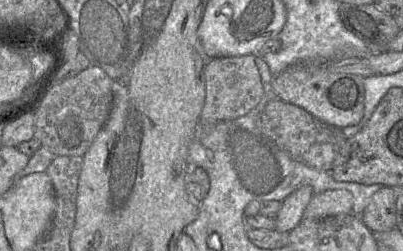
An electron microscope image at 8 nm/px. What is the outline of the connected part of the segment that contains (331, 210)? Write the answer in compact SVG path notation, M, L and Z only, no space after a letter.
M345 189L326 190L314 194L304 211L306 219L321 219L335 215L351 214L353 196Z

